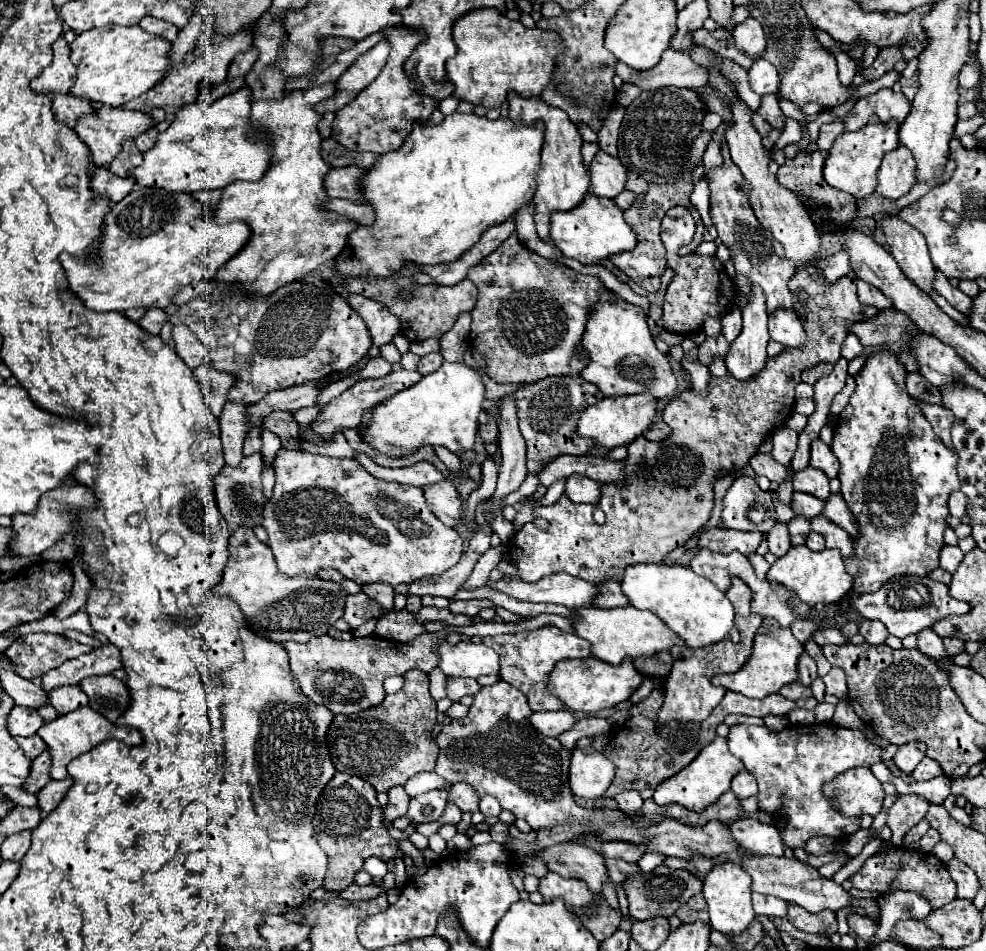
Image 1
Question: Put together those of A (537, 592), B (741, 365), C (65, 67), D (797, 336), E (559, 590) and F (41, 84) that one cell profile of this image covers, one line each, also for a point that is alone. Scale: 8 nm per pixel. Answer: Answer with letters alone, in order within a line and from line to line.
A E
B
C F
D

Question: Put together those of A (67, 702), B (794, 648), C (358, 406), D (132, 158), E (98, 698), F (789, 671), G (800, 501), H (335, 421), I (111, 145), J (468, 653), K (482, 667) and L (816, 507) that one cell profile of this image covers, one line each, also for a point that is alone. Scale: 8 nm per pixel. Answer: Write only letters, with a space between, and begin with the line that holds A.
A
B F
C H
D
E
G L
I
J K

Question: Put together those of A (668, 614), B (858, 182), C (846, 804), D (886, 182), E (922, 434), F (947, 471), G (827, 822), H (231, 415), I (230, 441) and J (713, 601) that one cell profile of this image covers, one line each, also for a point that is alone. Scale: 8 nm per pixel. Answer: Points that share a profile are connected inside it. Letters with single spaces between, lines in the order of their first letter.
A J
B
C
D
E F
G
H I

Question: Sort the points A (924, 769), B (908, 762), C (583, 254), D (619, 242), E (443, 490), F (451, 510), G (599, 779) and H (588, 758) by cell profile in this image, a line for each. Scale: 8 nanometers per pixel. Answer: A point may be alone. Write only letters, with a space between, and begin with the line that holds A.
A
B
C D
E F
G H

